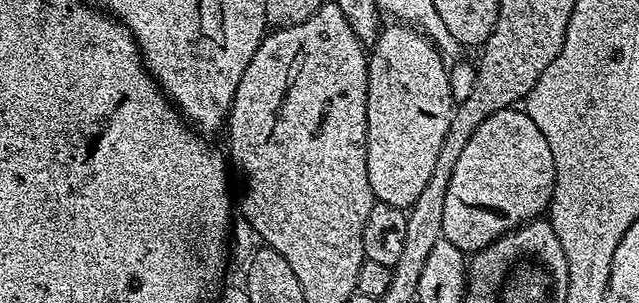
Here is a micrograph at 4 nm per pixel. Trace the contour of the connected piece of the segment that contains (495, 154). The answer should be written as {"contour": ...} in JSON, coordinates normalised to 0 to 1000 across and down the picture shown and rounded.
{"contour":[[[797,353],[770,373],[714,528],[701,650],[695,650],[695,785],[728,835],[757,822],[784,776],[811,759],[859,686],[867,634],[864,492],[822,363]]]}

